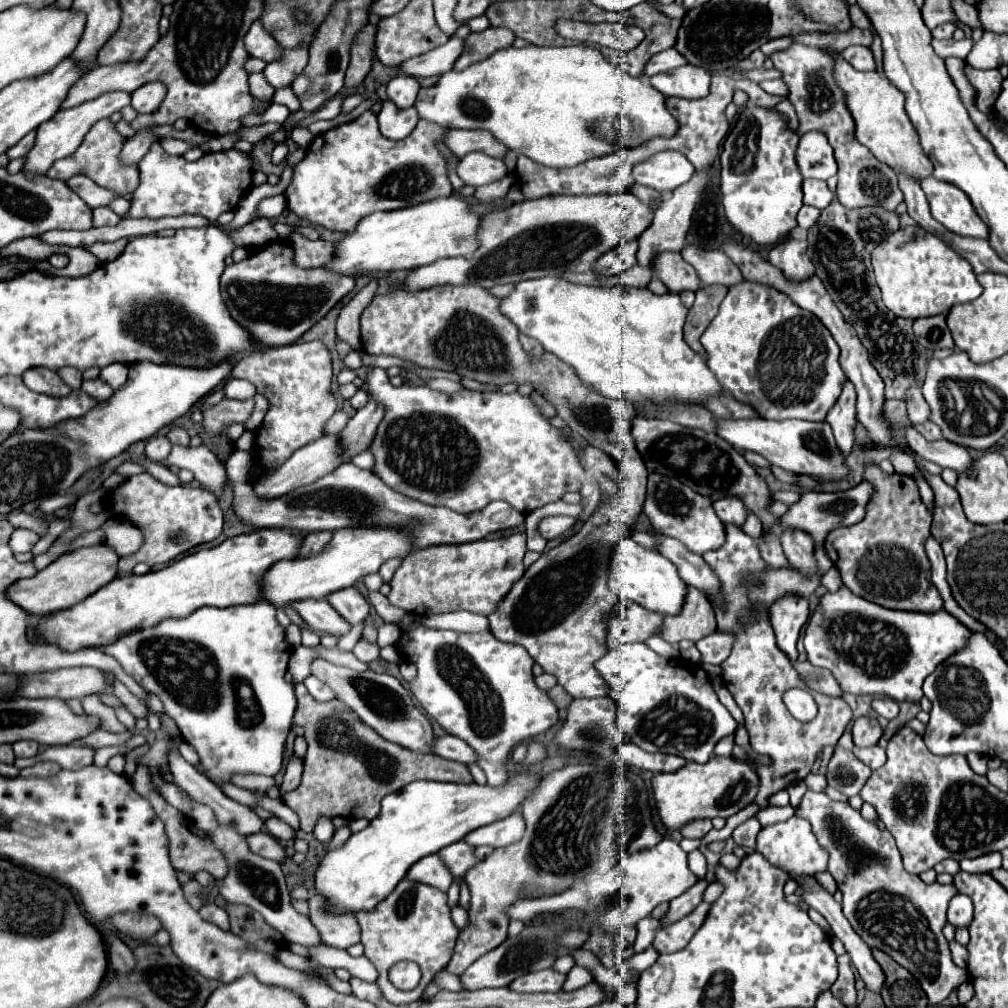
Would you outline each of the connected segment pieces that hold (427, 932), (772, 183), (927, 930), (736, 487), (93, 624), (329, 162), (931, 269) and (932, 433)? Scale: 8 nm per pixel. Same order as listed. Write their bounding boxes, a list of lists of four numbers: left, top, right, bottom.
[[355,880,459,1004],[721,106,803,246],[797,790,969,1002],[631,416,779,530],[39,528,305,652],[285,110,453,232],[871,224,983,320],[913,422,943,440]]

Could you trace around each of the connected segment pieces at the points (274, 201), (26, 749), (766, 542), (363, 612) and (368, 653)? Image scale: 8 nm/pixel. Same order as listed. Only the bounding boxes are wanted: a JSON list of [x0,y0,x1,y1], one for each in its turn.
[[255,194,285,220],[13,740,39,758],[757,536,789,568],[327,586,369,626],[355,638,379,662]]

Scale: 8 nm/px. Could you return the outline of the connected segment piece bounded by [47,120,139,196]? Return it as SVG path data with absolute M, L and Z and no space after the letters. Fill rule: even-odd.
M99 120L91 126L91 130L87 132L87 136L83 138L83 142L79 146L79 150L71 156L56 161L48 170L47 176L53 179L67 180L75 174L85 174L89 176L93 182L97 182L99 186L117 192L119 196L131 194L135 190L135 186L139 184L139 170L137 166L119 166L119 150L123 148L125 138L121 134L115 132L113 122L109 120Z

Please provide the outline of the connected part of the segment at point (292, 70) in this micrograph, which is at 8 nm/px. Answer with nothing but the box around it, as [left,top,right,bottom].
[263,46,307,90]

